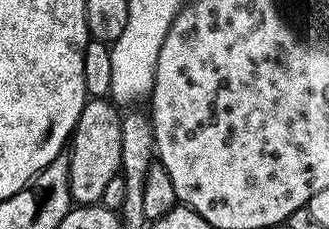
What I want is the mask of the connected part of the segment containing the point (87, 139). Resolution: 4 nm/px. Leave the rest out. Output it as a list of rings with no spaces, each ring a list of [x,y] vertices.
[[[90,98],[81,111],[79,121],[73,126],[71,146],[67,154],[69,156],[69,184],[74,204],[100,204],[103,192],[107,189],[107,184],[111,182],[111,177],[115,177],[121,170],[121,158],[123,157],[121,120],[123,115],[116,109],[118,110],[108,98]]]

